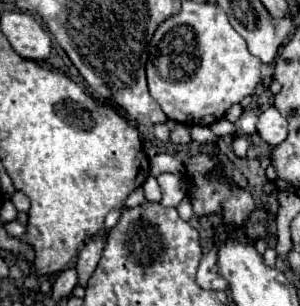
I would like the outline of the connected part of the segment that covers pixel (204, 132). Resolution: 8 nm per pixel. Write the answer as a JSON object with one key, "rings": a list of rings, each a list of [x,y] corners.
{"rings":[[[193,126],[191,128],[191,136],[195,142],[209,142],[209,140],[217,140],[219,136],[213,134],[207,126]]]}

